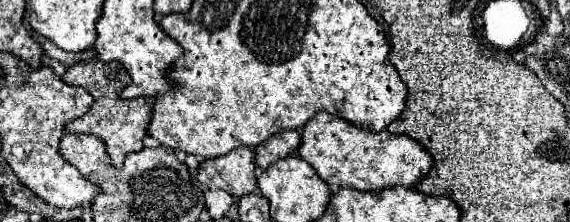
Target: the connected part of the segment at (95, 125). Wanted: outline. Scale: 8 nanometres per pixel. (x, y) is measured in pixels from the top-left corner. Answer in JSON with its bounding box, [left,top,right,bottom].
[63,60,151,168]

